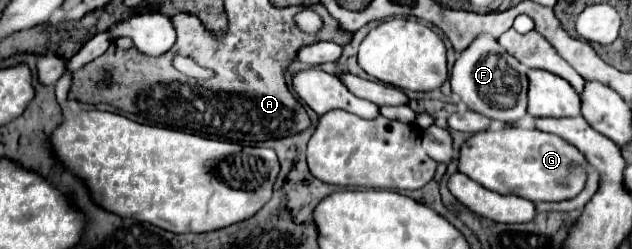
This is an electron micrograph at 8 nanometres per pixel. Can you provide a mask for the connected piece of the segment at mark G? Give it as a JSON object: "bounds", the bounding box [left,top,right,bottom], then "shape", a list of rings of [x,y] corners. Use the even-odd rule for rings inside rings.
{"bounds":[458,127,588,201],"shape":[[[506,127],[500,131],[480,131],[464,141],[460,147],[458,171],[496,193],[512,193],[530,201],[564,201],[576,197],[582,191],[588,173],[588,161],[576,147],[556,135],[542,133],[538,129],[528,131],[520,127]]]}

